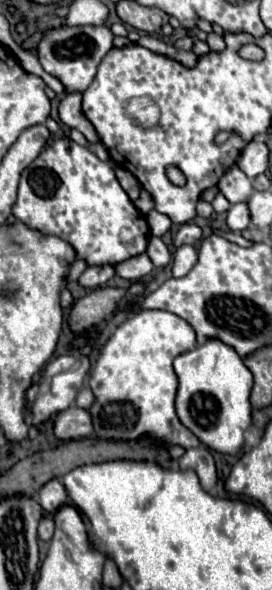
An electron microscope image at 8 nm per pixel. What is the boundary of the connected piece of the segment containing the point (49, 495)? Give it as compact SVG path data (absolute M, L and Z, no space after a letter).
M54 478L40 488L38 498L40 498L40 506L44 508L44 512L54 514L58 508L62 508L68 502L68 492L66 492L64 484Z

